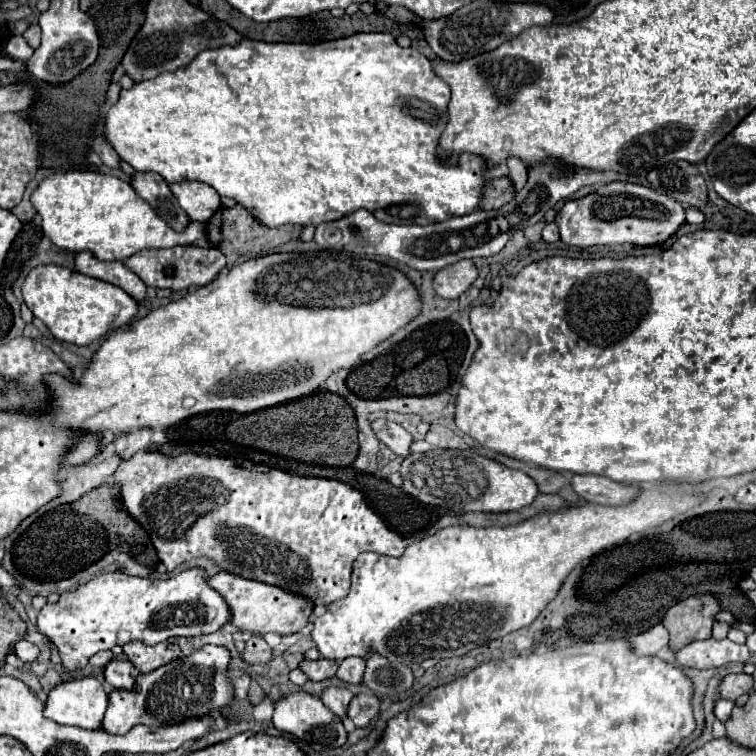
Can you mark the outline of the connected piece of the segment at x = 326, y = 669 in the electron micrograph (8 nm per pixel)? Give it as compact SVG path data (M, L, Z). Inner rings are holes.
M302 659L300 661L300 669L308 675L308 679L324 681L324 679L328 679L328 677L332 677L336 673L338 663L336 661L328 661L328 659L316 659L316 661Z

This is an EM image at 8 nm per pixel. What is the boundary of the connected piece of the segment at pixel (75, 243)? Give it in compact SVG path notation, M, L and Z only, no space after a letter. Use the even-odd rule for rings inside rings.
M72 169L50 175L32 193L32 205L42 217L44 235L50 237L56 247L92 251L102 261L126 261L142 249L190 245L204 237L204 223L196 221L182 233L170 229L126 181L106 173Z

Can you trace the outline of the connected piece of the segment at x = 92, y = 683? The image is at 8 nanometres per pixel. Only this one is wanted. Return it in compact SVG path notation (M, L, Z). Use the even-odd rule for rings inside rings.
M94 677L56 685L46 701L44 715L60 725L102 729L108 707L108 691Z

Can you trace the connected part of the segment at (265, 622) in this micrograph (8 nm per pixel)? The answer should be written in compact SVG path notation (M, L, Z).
M222 571L214 577L210 577L210 585L226 599L226 603L230 603L230 609L234 611L234 619L230 623L240 627L242 631L252 631L252 633L260 633L260 635L266 635L266 633L290 635L290 633L304 629L310 623L310 615L314 611L314 601L310 601L302 595L286 591L278 585L232 575L228 571Z

